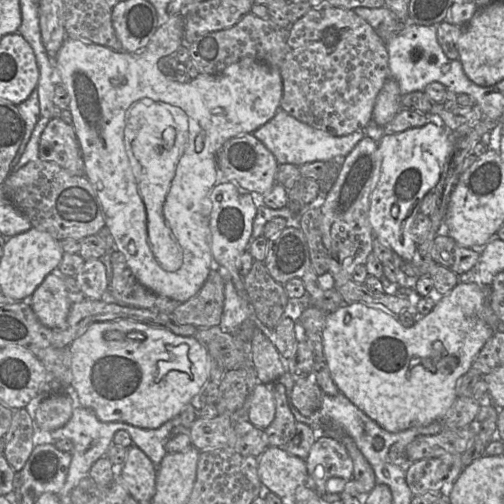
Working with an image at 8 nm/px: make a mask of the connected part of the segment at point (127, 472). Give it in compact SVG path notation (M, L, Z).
M131 445L120 476L138 502L152 501L156 492L157 467L136 445Z

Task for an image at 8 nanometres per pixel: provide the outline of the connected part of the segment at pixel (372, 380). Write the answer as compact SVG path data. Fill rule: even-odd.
M459 282L451 292L442 296L429 314L416 321L416 323L411 327L403 326L396 317L365 303L354 302L343 304L337 310L327 315L322 334L325 357L324 361L328 365L332 379L337 385L340 393L344 394L369 418L390 433L397 433L411 428L425 427L432 422L441 422L457 398L457 382L471 368L472 363L480 350L494 333L494 330L485 319L485 307L488 298L489 287L483 287L476 282Z

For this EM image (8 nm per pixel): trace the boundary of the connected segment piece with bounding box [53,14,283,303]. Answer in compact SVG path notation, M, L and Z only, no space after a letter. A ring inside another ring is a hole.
M182 14L170 15L167 22L160 25L155 31L149 44L138 52L129 53L123 50L115 51L83 38L65 38L65 41L56 55L54 62L57 73L56 83L62 83L70 97L69 109L73 117L73 127L81 148L85 164L85 176L93 185L101 202L106 226L108 227L115 248L120 251L136 279L154 293L175 300L185 302L197 295L215 266L211 251L211 229L208 218L202 214L203 200L208 197L215 184L227 181L221 178L217 166L217 153L231 138L254 133L258 128L270 121L280 108L283 83L280 70L251 58L240 60L228 66L218 75L198 75L196 78L180 83L167 78L159 69L158 61L168 55L175 54L182 45L184 37L184 16Z

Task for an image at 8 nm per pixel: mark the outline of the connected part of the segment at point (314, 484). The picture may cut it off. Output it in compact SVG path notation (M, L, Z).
M318 435L305 460L308 471L308 485L322 495L327 491L327 481L331 478L352 480L353 462L338 440Z

